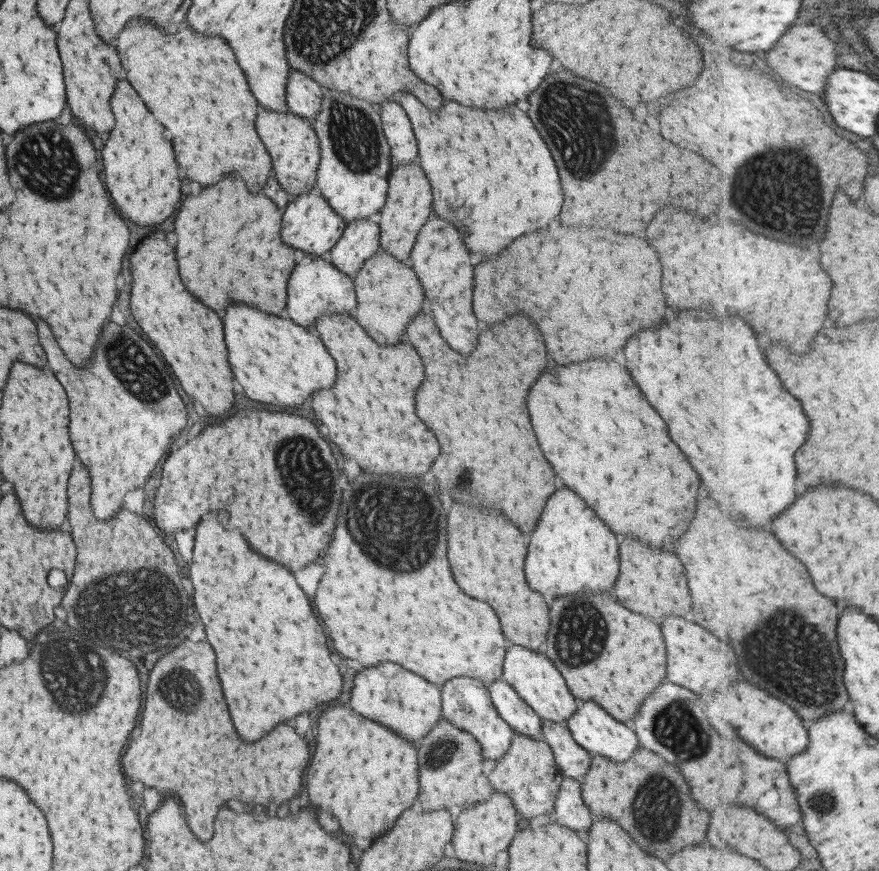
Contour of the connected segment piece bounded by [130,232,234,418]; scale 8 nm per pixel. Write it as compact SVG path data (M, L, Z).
M164 232L144 238L130 258L132 266L132 314L150 342L162 352L182 390L204 406L214 418L226 418L234 408L232 372L226 358L222 320L216 312L200 306L182 286L174 248L168 246Z

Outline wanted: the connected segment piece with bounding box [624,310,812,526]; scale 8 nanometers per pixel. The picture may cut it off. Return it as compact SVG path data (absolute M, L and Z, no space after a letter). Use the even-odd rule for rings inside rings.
M680 312L676 320L662 324L656 330L648 330L648 332L640 332L636 336L632 336L632 340L628 340L628 346L624 348L624 356L626 356L626 366L634 378L634 382L638 384L638 388L642 390L642 394L646 396L646 400L656 408L656 412L664 418L664 422L668 424L670 436L672 440L680 446L680 450L684 452L684 456L688 458L688 462L692 464L692 468L698 472L706 492L710 492L710 498L714 498L714 502L722 508L732 508L732 516L738 522L744 524L758 524L758 526L768 526L772 524L778 516L782 516L782 512L786 512L790 506L796 504L798 500L798 468L796 468L796 454L798 450L808 442L810 438L810 418L804 412L802 402L784 388L784 382L780 378L780 374L770 366L770 362L766 360L762 348L760 348L760 340L758 334L754 332L754 328L750 324L746 324L744 318L740 316L732 316L732 318L712 318L708 314L702 316L702 312ZM746 500L746 508L734 508L736 504L742 504Z

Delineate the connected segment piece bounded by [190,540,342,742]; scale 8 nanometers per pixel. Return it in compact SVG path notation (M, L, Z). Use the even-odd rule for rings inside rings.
M244 540L230 548L234 554L226 556L232 556L232 566L222 568L224 574L232 572L232 576L224 576L230 578L230 586L226 586L230 592L218 580L210 586L208 566L212 568L212 562L206 554L196 554L190 566L196 588L194 604L216 652L218 674L234 726L244 742L256 742L274 726L336 700L342 690L342 676L330 658L322 626L292 572L252 552ZM206 596L214 600L216 608L206 606Z

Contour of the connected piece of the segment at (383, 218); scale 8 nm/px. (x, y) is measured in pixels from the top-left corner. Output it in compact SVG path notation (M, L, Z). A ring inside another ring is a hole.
M414 162L393 167L389 174L387 199L377 215L380 227L379 248L404 262L410 256L410 250L414 246L420 228L430 218L430 212L432 212L432 192L430 182L424 176L422 168Z

